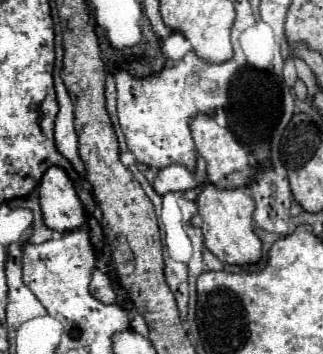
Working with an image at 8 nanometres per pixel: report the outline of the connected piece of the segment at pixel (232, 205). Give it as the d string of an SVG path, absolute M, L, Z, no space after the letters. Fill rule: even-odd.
M206 184L202 194L196 198L198 214L202 218L204 246L226 264L248 266L262 260L262 242L254 232L254 200L246 190L218 190Z

